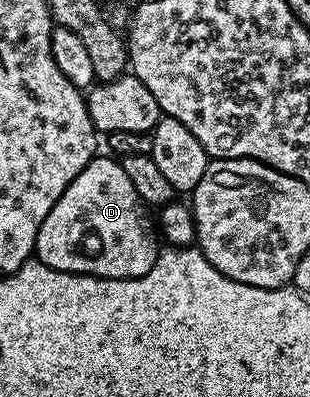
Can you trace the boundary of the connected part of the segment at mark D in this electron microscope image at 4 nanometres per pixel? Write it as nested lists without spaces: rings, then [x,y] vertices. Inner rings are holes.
[[[110,158],[91,159],[89,165],[85,165],[77,177],[73,177],[69,189],[61,193],[57,205],[49,209],[49,217],[41,221],[33,255],[40,263],[49,265],[49,269],[102,279],[139,279],[153,269],[161,250],[161,239],[152,212],[137,189],[133,189],[133,181],[129,181],[122,162],[118,158]]]

